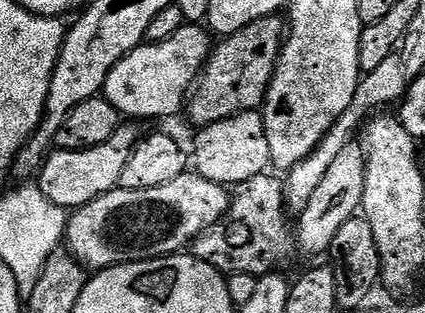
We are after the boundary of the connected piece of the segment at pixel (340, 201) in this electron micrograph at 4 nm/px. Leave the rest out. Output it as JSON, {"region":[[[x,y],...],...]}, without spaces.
{"region":[[[352,143],[343,147],[339,155],[335,155],[331,167],[327,167],[327,175],[323,175],[323,183],[315,187],[315,195],[311,195],[311,203],[299,214],[301,226],[296,226],[295,239],[299,249],[305,253],[328,254],[333,247],[335,235],[339,235],[339,227],[347,223],[347,219],[358,216],[365,186],[365,150],[360,144]]]}

